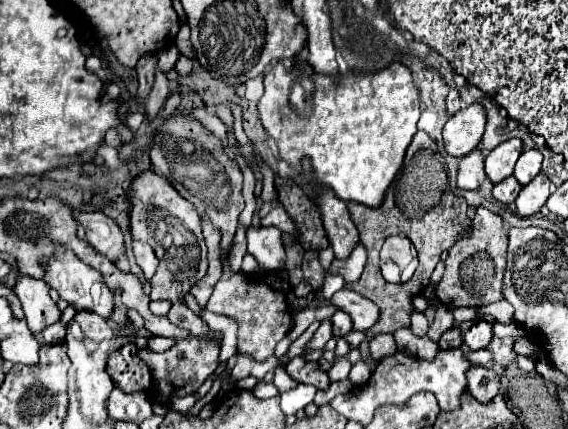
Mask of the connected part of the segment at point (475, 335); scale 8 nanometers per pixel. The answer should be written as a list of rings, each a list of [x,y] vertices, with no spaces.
[[[478,321],[476,325],[472,325],[466,335],[464,335],[464,343],[472,349],[472,351],[478,351],[478,349],[484,349],[488,347],[492,339],[492,325],[486,323],[486,321]]]

